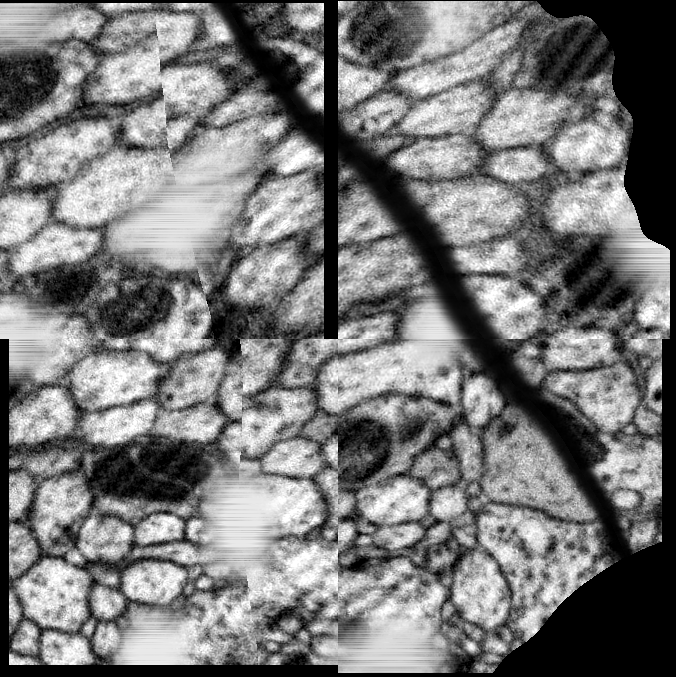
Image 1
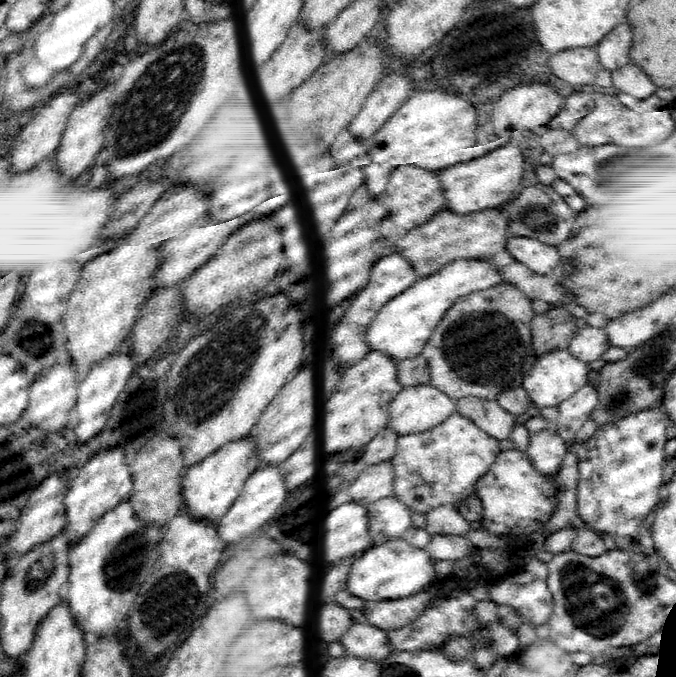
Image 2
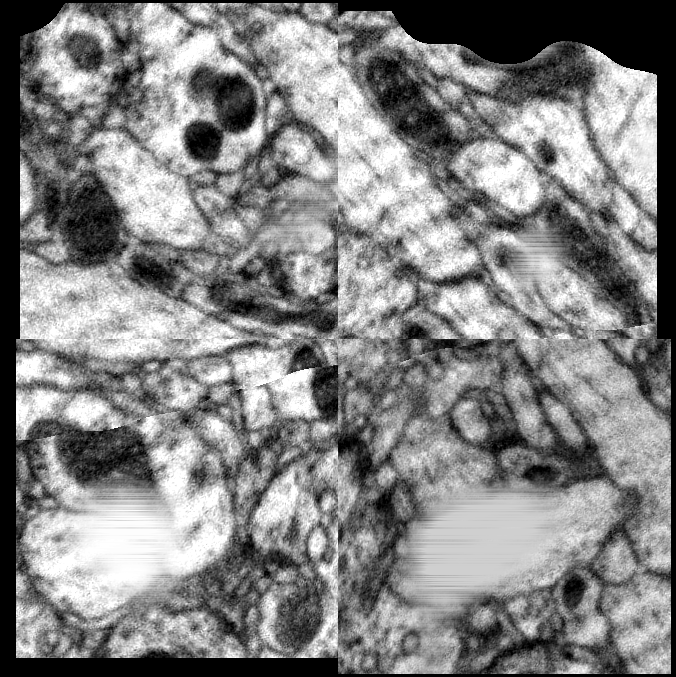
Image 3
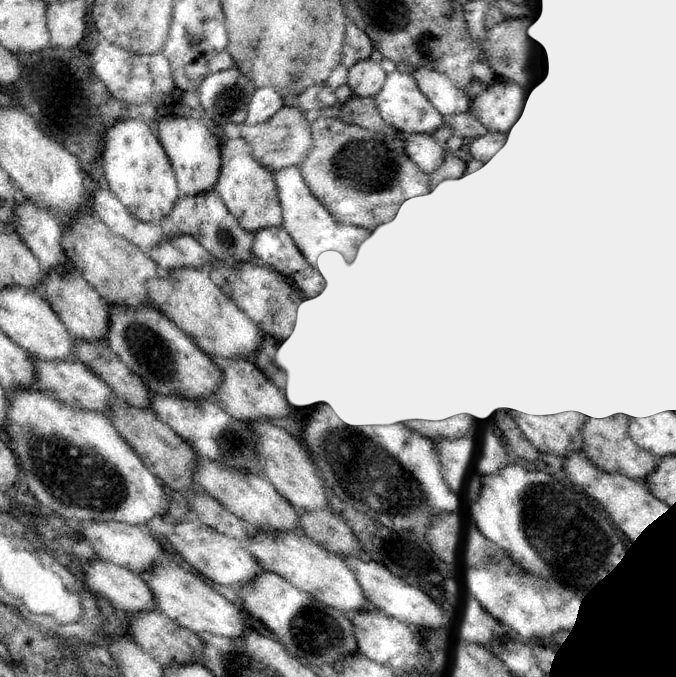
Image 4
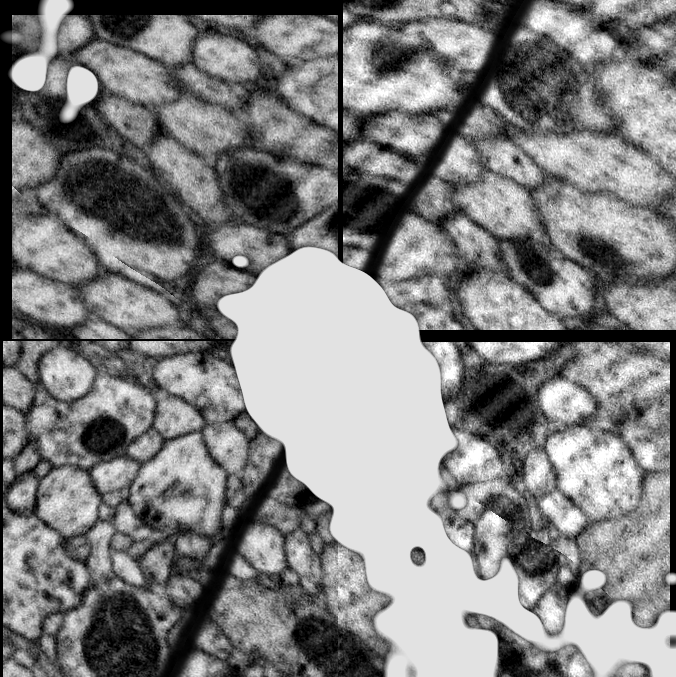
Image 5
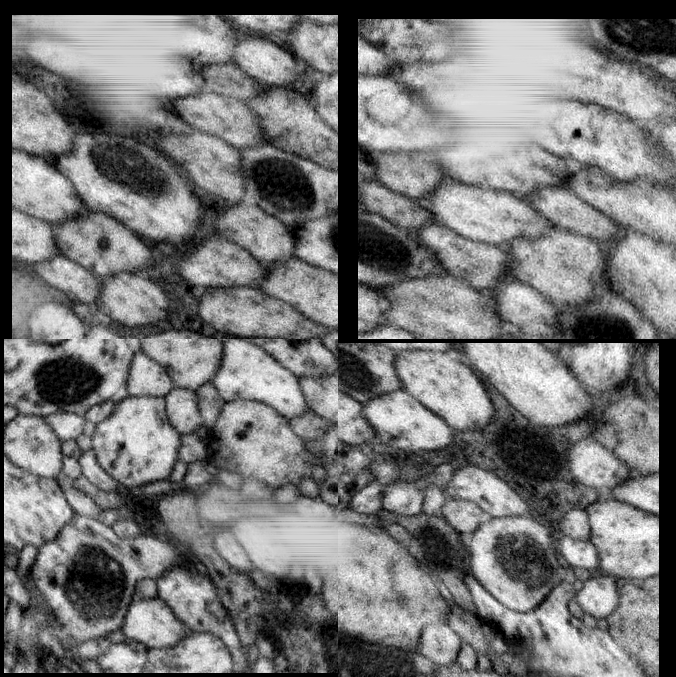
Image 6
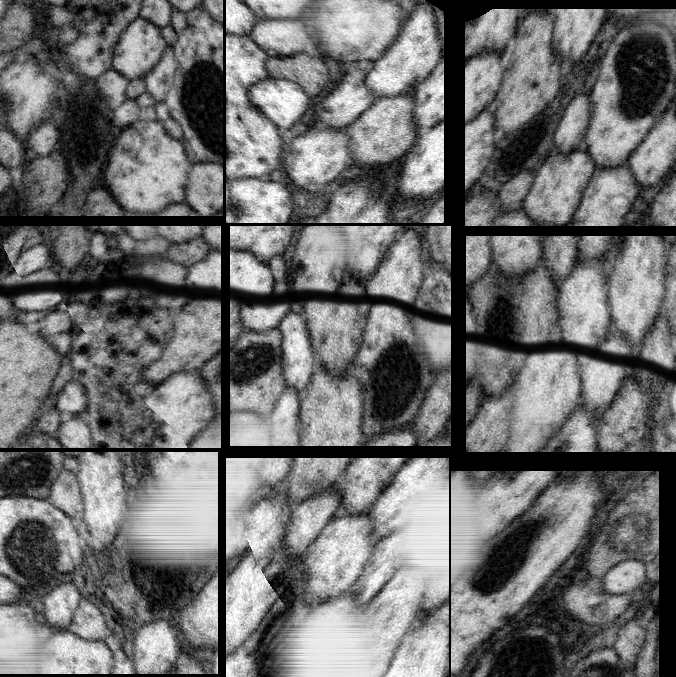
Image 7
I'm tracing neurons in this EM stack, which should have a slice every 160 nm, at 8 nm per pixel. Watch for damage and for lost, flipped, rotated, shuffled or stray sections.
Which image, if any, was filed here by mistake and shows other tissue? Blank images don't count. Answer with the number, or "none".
3

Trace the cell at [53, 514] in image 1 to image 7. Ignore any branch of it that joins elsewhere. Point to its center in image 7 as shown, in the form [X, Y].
[356, 24]

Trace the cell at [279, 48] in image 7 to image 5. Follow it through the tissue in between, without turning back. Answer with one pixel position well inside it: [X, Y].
[13, 389]

